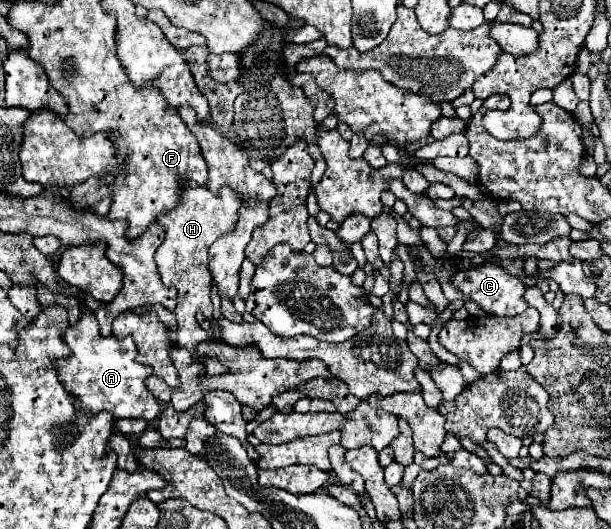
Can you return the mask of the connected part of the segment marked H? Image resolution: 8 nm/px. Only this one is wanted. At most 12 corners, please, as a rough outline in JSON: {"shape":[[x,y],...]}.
{"shape":[[186,181],[158,219],[162,281],[178,289],[178,347],[196,349],[213,314],[208,247],[234,227],[240,197]]}

